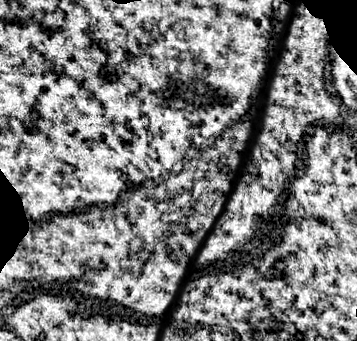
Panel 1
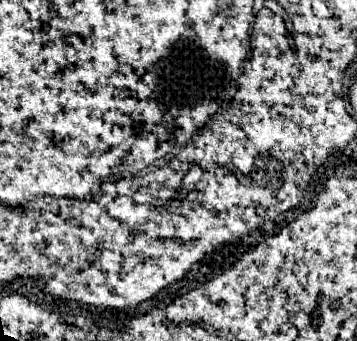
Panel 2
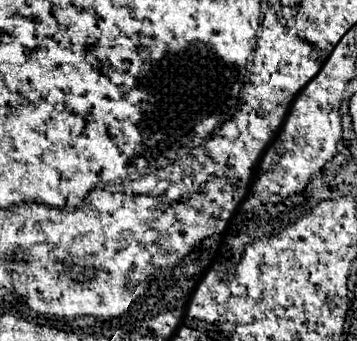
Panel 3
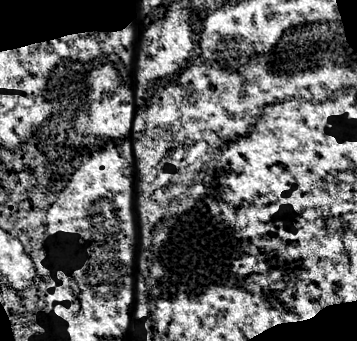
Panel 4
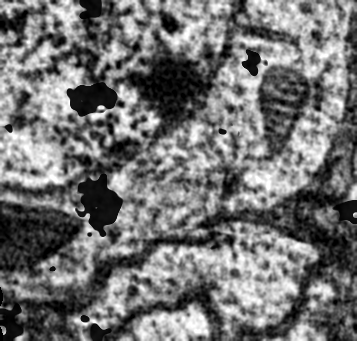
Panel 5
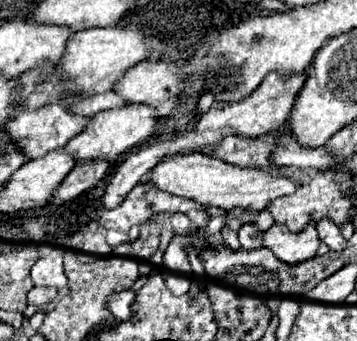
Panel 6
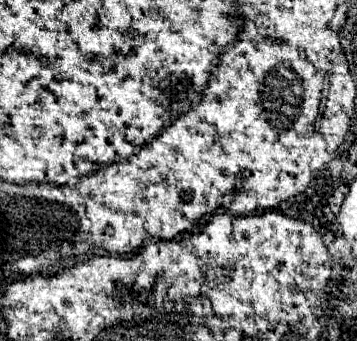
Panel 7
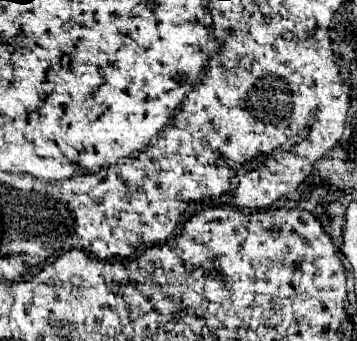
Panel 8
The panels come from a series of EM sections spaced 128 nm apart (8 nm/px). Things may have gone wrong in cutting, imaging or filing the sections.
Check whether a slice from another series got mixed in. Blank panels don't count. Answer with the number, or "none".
6

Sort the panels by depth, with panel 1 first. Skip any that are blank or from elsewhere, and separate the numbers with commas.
1, 2, 3, 4, 5, 7, 8

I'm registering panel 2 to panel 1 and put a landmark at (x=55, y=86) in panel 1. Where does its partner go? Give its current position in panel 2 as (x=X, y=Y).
(x=45, y=82)

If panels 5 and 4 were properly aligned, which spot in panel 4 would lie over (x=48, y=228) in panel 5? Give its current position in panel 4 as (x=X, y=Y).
(x=280, y=71)

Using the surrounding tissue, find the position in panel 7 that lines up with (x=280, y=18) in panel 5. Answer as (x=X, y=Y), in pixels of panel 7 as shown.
(x=287, y=19)

